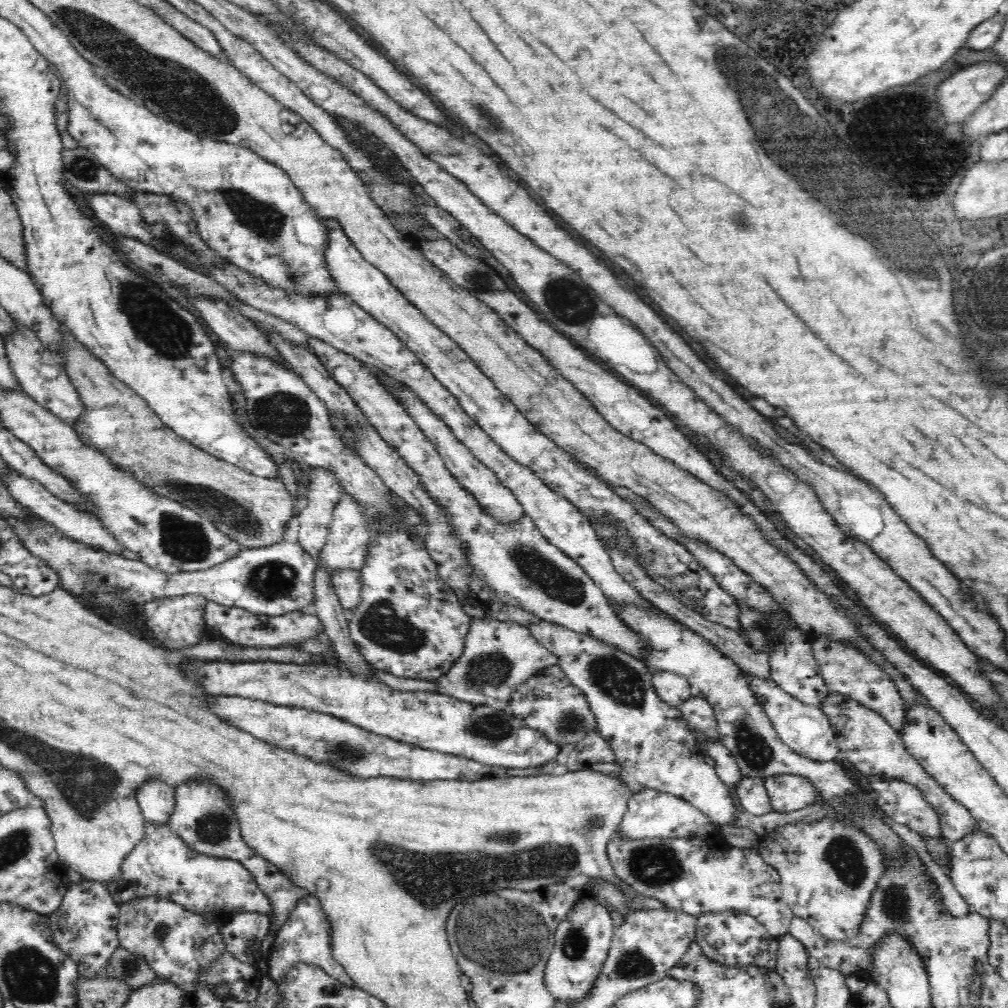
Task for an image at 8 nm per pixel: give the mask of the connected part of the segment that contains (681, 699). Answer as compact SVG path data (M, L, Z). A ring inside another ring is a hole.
M654 671L652 679L658 696L674 707L681 707L690 698L689 682L670 671Z

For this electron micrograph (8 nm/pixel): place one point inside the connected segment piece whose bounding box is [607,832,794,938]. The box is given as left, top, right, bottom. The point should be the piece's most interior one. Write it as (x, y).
(684, 873)

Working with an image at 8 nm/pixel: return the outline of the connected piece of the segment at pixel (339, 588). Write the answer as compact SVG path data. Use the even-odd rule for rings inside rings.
M336 568L331 573L331 579L345 612L355 609L361 601L361 570Z

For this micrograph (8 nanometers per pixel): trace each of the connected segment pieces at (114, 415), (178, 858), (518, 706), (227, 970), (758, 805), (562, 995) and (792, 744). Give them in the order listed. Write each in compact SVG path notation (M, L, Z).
M52 312L52 315L54 315L54 319L56 319L56 321L58 321L58 323L60 323L60 328L58 328L58 329L60 329L60 333L62 333L62 336L60 336L60 340L58 340L58 346L54 346L53 350L55 350L55 354L57 356L60 356L60 363L62 363L62 368L63 368L64 374L65 374L65 376L67 376L69 378L69 380L72 382L72 385L76 388L78 395L80 395L80 401L82 402L82 405L85 407L85 412L76 421L74 421L72 423L72 427L74 427L74 431L77 432L81 444L84 444L85 446L88 446L89 448L92 448L93 450L96 450L97 452L104 454L106 457L108 457L108 461L110 461L110 463L112 463L112 465L114 465L114 467L116 467L116 469L120 469L120 471L124 471L124 473L132 474L132 477L134 477L134 479L136 479L136 481L138 481L138 483L144 485L144 487L146 487L146 488L152 489L152 492L154 492L158 495L162 495L162 497L164 497L166 499L174 500L184 506L187 506L187 508L190 508L193 512L196 512L200 517L204 518L205 520L208 520L209 522L212 522L212 524L215 525L216 529L218 529L220 532L224 533L225 535L228 535L230 538L233 538L234 540L236 540L236 542L239 542L239 544L244 549L270 546L270 544L276 544L276 543L282 541L282 538L284 538L284 530L286 530L287 525L289 524L289 521L293 518L293 515L298 516L298 510L296 510L296 504L298 504L298 502L296 502L297 497L293 497L290 495L290 492L286 489L286 486L284 485L284 483L282 483L282 481L278 481L278 479L264 478L261 476L256 476L256 475L250 474L249 472L246 472L245 470L242 470L241 468L234 466L234 464L232 464L232 463L229 463L229 462L226 462L225 460L216 458L215 456L208 455L204 450L194 447L190 442L184 440L184 438L177 436L172 429L170 429L164 423L161 422L161 419L147 406L147 403L141 398L140 395L138 395L135 391L132 391L132 388L129 388L124 382L121 382L120 380L118 380L118 378L114 377L114 375L112 375L110 373L109 368L101 360L98 360L85 347L84 344L79 342L79 340L77 338L75 338L75 336L73 336L73 334L69 330L67 330L67 327L65 326L65 324L63 324L63 322L59 322L59 320L57 320L57 316L55 316L55 314L53 314L53 312Z
M146 821L144 836L124 860L122 873L120 882L106 885L118 905L147 895L160 895L216 924L242 912L272 915L267 895L257 888L255 879L240 862L196 852L167 824Z
M559 666L537 672L529 681L519 686L509 700L509 710L527 727L540 731L548 740L564 746L582 740L590 730L595 730L596 719L580 689L576 688Z
M226 951L211 968L207 969L201 977L199 976L199 979L203 984L210 986L210 989L215 992L216 984L218 982L225 982L232 989L232 997L230 998L255 1003L261 985L261 975L262 970L259 967L246 964L236 959L232 953Z
M742 777L742 780L736 784L735 788L736 796L738 796L740 806L744 811L760 815L772 810L770 797L766 793L762 777Z
M585 897L578 900L572 908L570 908L567 918L564 918L554 932L554 948L548 956L548 962L544 966L544 984L547 990L556 999L564 1002L580 1001L584 996L591 992L594 980L600 974L600 968L604 964L612 946L614 939L614 922L611 912L602 904L597 902L596 898Z
M749 675L752 690L757 694L760 704L763 704L766 714L775 726L778 736L784 744L787 744L794 752L812 760L828 762L839 758L839 747L835 744L834 731L829 718L822 712L819 706L804 704L797 698L784 692L771 677L758 679Z

